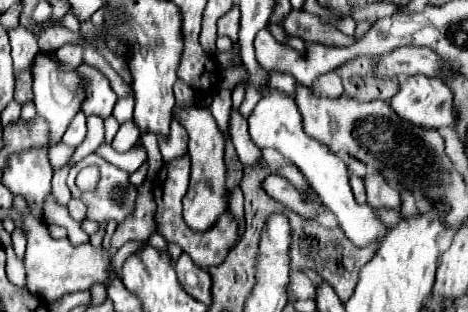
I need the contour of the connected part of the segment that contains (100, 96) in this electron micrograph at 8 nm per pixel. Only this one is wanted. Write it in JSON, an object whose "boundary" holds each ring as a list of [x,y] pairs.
{"boundary":[[[81,64],[77,68],[77,72],[81,72],[83,76],[89,76],[89,80],[93,80],[93,88],[89,88],[89,96],[83,104],[85,116],[91,116],[91,114],[101,116],[101,118],[111,116],[115,102],[117,102],[117,94],[109,86],[109,80],[99,70],[95,70],[87,64]]]}

